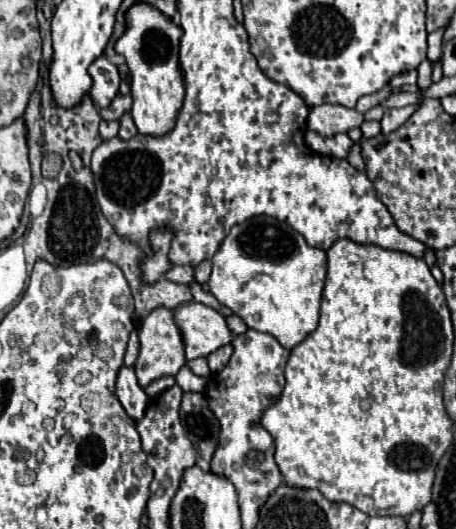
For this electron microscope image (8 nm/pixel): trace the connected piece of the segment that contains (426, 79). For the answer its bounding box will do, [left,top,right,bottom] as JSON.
[418,60,432,90]

